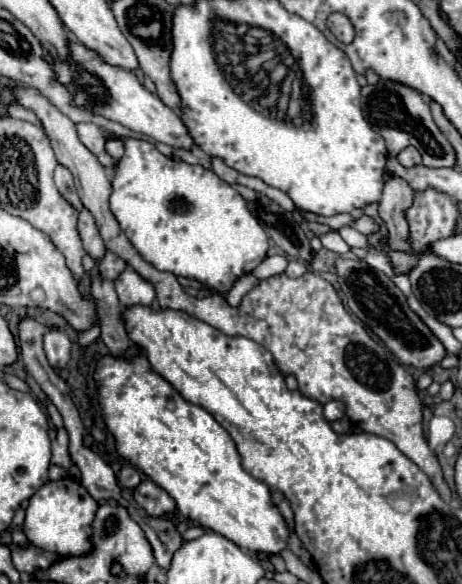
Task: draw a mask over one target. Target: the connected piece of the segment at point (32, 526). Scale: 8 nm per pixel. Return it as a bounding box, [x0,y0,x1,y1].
[22,477,98,557]

